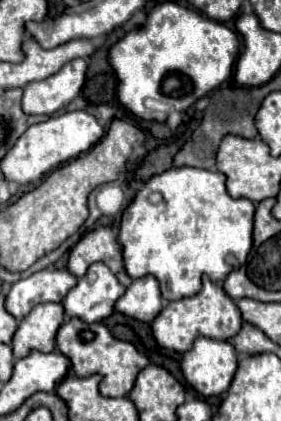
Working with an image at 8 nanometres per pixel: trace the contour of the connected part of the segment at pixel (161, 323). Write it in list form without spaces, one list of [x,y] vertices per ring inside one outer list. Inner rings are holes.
[[[203,279],[203,289],[193,295],[193,297],[185,297],[179,301],[171,301],[161,313],[159,317],[153,321],[153,335],[157,339],[157,343],[165,349],[173,349],[177,353],[185,353],[187,349],[191,349],[193,341],[197,337],[211,337],[211,339],[231,339],[233,335],[239,333],[243,325],[243,317],[239,307],[235,305],[235,301],[223,291],[221,285],[213,283],[211,279]]]

